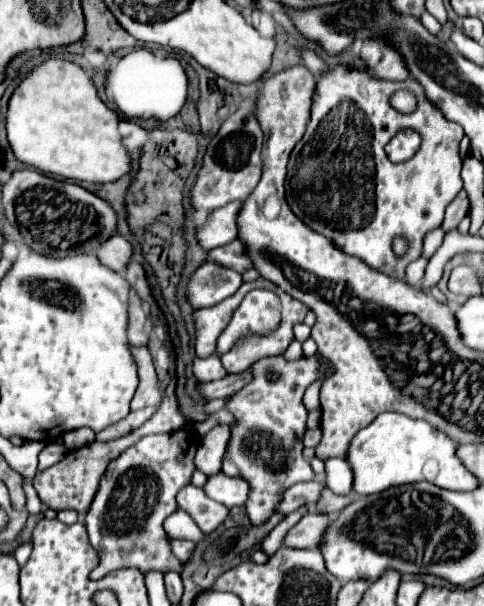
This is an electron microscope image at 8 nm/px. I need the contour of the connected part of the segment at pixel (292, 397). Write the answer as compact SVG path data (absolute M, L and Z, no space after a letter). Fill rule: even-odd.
M269 356L257 360L257 364L249 370L253 374L251 382L231 394L225 402L225 408L233 414L235 422L229 426L231 438L221 462L221 472L227 476L241 476L249 482L245 510L251 524L261 524L273 514L275 504L283 498L283 492L289 486L315 478L309 462L303 458L303 436L307 430L307 408L303 404L303 394L311 384L329 378L335 372L335 366L317 356L303 356L303 360ZM267 370L279 374L275 384L265 380Z

